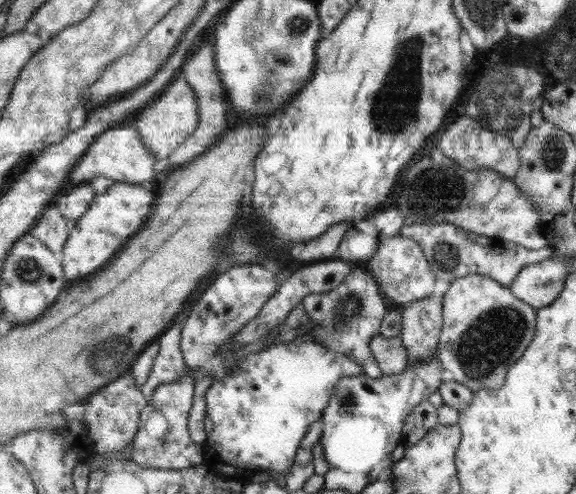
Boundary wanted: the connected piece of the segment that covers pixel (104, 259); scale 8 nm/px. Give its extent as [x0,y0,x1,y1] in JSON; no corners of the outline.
[62,182,154,281]

